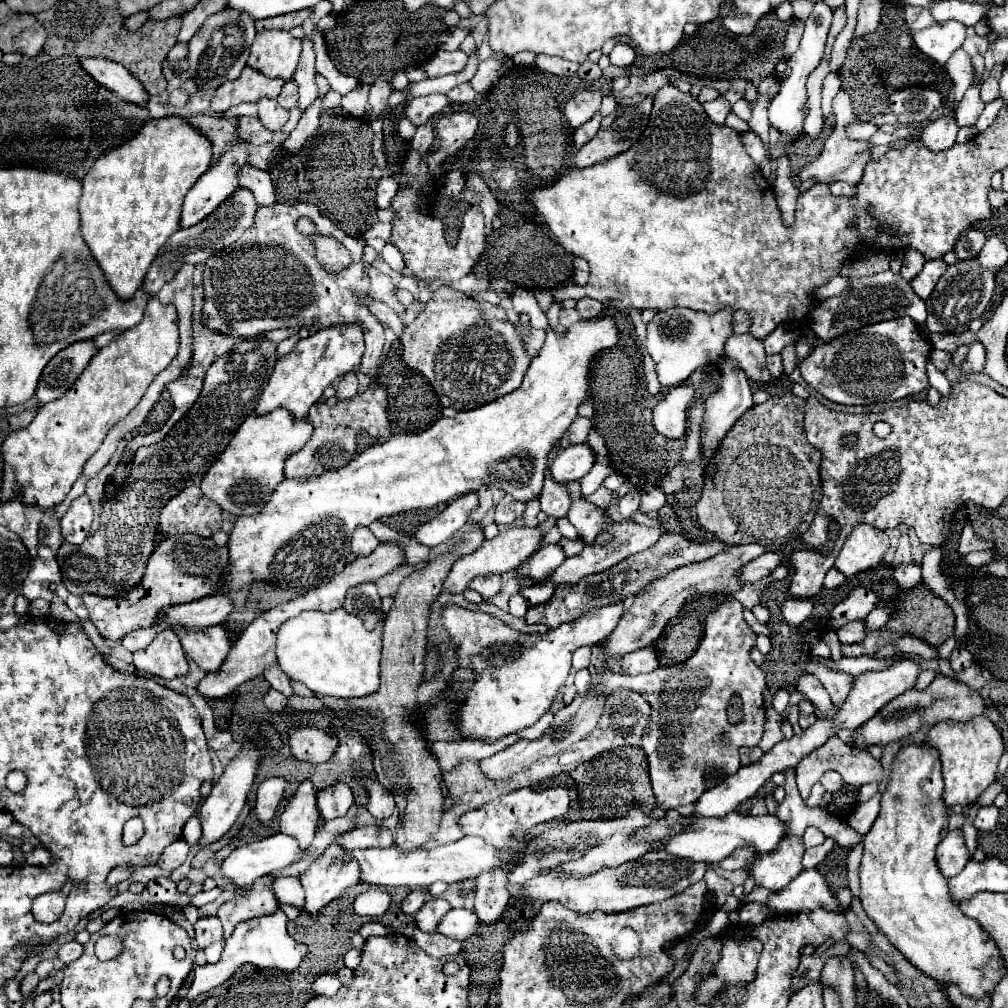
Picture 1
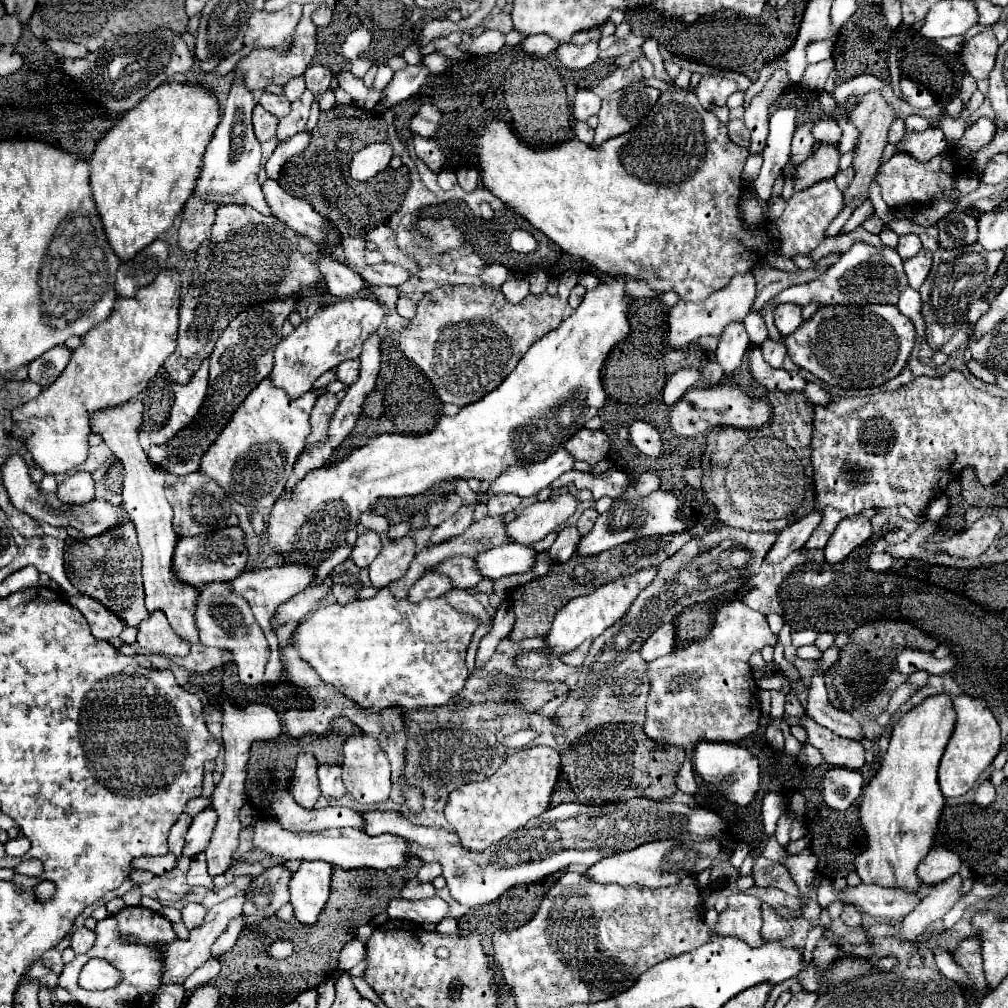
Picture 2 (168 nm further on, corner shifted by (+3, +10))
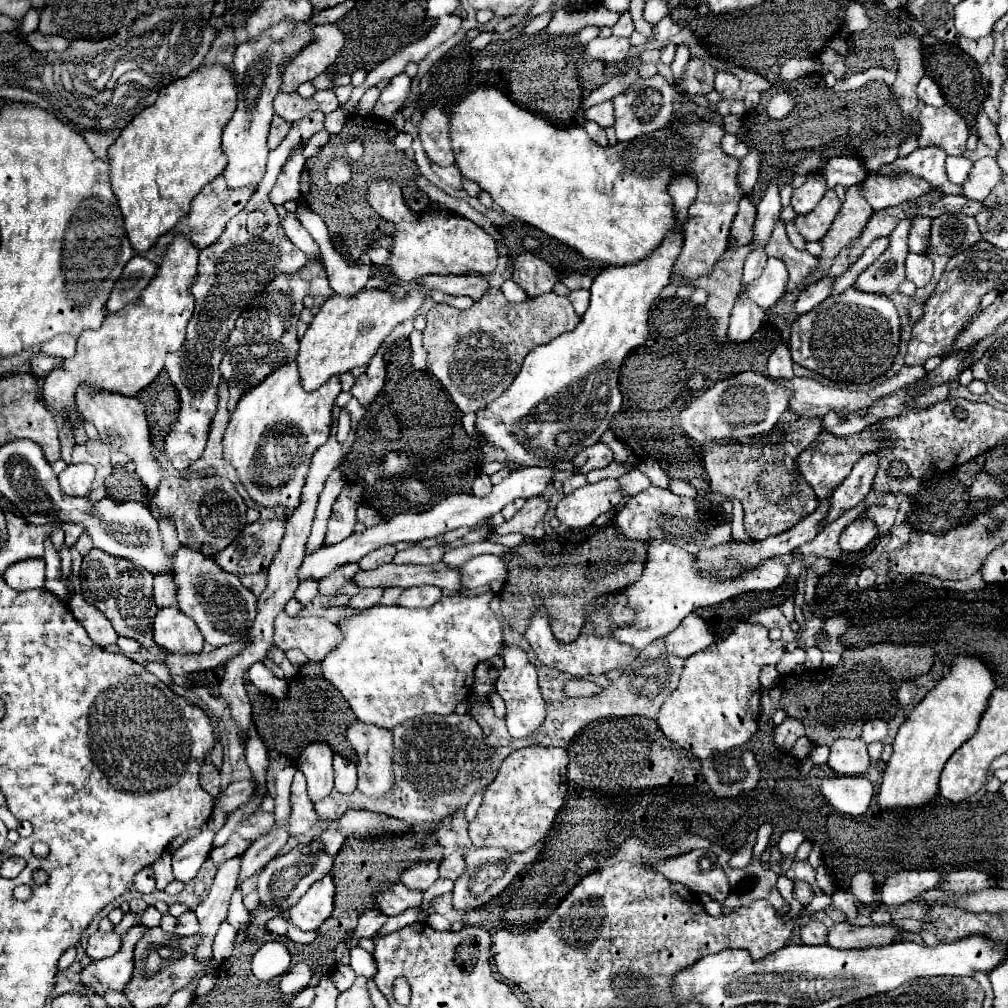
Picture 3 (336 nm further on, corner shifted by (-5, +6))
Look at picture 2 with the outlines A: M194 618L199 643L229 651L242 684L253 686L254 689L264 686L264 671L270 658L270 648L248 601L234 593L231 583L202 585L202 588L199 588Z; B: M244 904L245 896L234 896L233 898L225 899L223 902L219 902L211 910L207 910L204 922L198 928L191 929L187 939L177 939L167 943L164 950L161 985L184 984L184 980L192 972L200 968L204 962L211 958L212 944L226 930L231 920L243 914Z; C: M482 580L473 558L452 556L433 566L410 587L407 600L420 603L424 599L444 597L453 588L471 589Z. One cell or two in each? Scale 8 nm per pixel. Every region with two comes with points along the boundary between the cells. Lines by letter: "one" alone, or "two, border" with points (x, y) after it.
A: one
B: one
C: two, border (431, 571), (441, 572), (451, 582), (453, 587)

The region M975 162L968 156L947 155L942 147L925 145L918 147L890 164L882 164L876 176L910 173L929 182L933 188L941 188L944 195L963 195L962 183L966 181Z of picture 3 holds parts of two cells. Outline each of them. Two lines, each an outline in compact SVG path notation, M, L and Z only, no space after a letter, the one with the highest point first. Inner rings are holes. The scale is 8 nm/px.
M937 145L918 147L902 157L897 157L890 164L882 164L876 176L891 176L897 173L910 173L929 182L933 188L941 188L944 195L963 195L962 185L951 184L947 180L945 161L947 153Z
M947 155L945 161L945 172L947 180L954 185L962 185L970 175L970 171L975 162L972 162L968 156Z

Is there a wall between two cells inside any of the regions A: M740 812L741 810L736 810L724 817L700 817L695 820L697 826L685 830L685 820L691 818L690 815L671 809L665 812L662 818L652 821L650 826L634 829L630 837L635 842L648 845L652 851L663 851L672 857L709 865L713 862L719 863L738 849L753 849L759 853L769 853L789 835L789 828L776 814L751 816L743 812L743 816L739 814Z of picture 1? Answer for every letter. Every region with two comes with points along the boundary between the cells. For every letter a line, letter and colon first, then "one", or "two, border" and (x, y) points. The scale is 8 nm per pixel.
A: one

